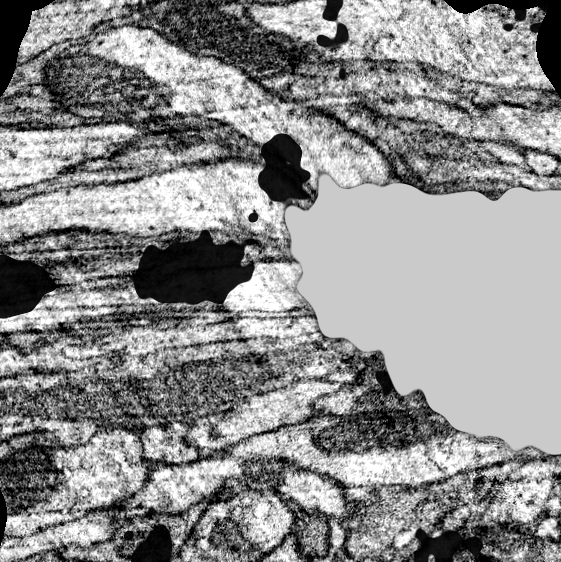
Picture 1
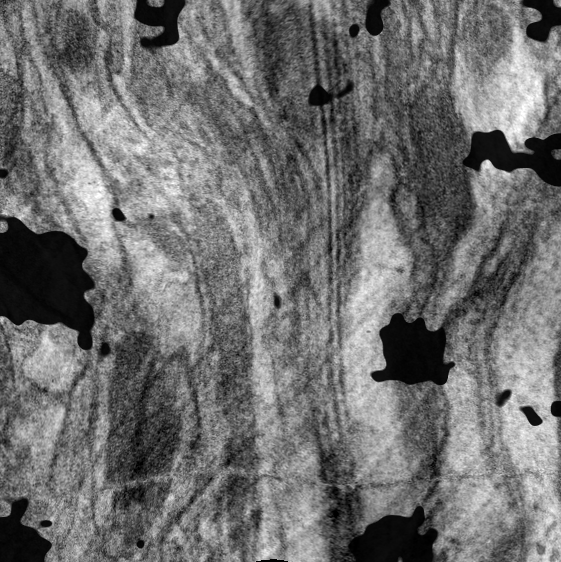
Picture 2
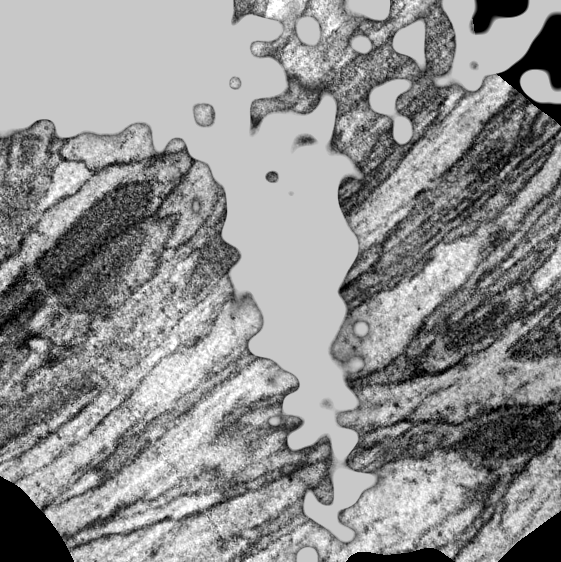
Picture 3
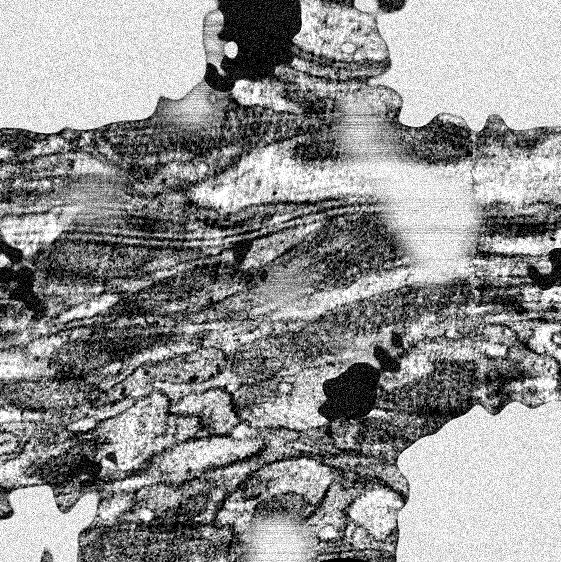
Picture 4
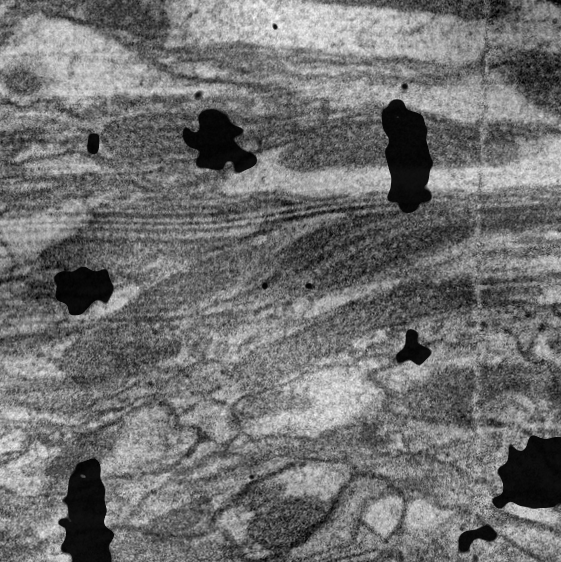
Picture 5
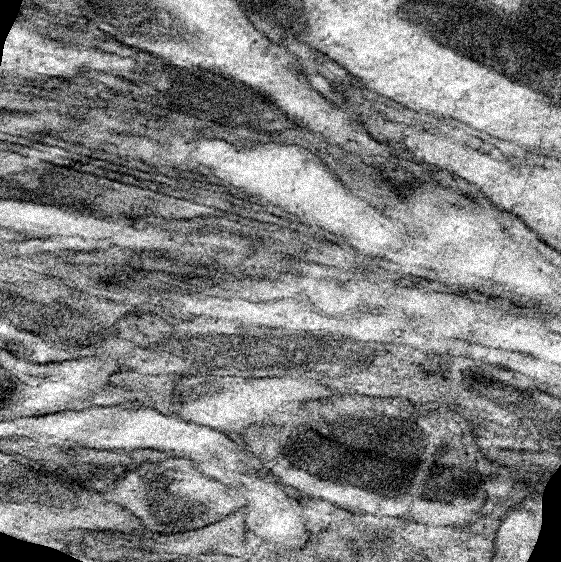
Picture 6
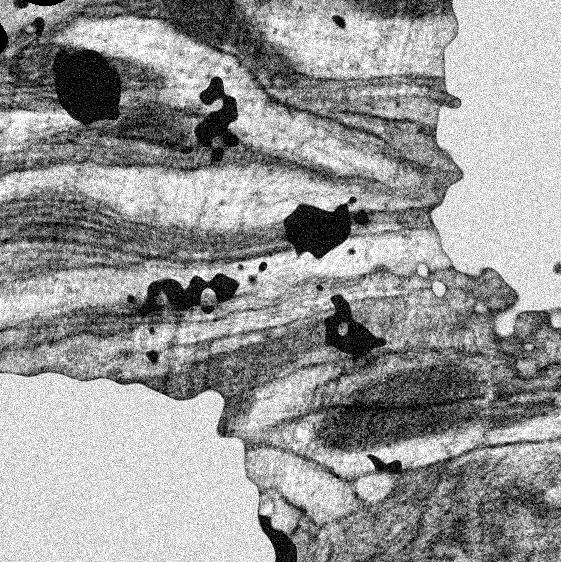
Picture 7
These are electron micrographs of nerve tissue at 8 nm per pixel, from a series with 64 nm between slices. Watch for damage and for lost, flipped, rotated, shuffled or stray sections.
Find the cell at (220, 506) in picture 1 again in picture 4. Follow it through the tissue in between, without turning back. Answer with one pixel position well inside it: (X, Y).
(271, 503)

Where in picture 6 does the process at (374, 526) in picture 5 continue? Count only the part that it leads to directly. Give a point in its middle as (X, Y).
(272, 516)

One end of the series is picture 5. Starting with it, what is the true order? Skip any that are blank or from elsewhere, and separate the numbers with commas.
5, 4, 2, 6, 3, 7, 1

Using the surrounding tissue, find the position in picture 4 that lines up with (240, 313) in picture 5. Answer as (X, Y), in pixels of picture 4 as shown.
(239, 308)

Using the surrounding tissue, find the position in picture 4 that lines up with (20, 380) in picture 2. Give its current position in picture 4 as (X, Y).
(388, 545)

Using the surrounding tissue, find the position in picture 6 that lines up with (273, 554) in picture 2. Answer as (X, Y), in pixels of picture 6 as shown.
(543, 365)

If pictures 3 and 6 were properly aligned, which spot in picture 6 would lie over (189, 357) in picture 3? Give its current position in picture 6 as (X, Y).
(395, 313)

